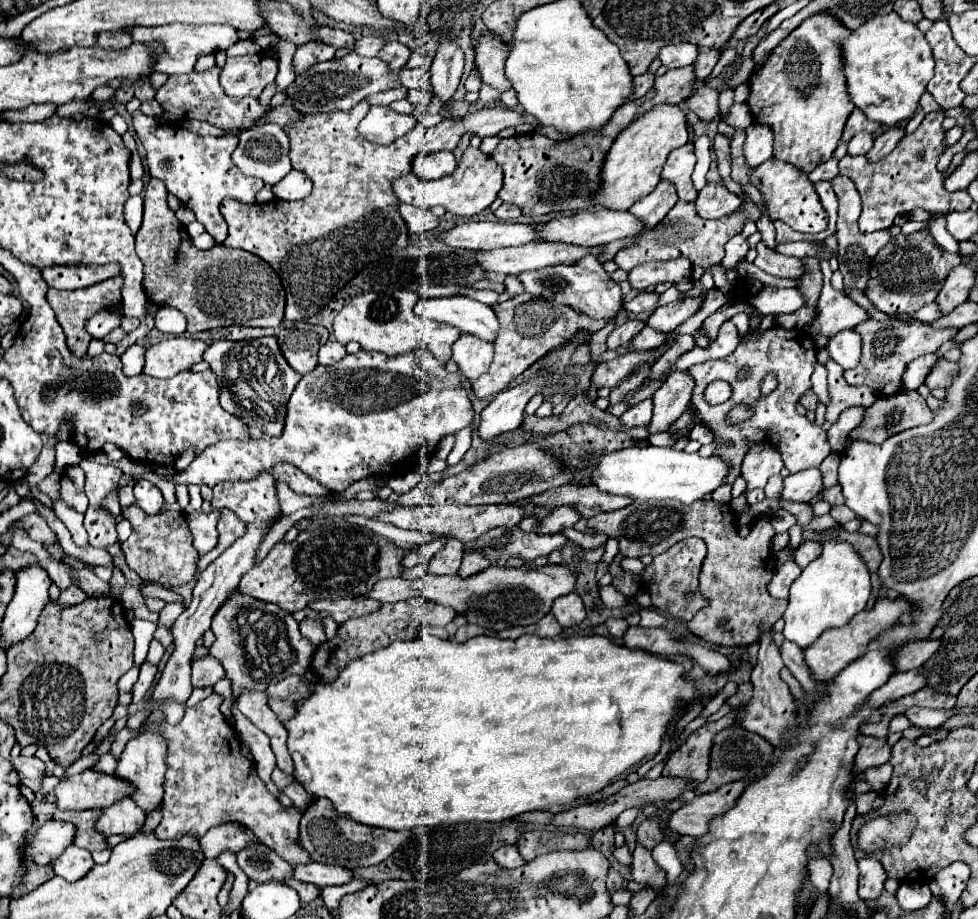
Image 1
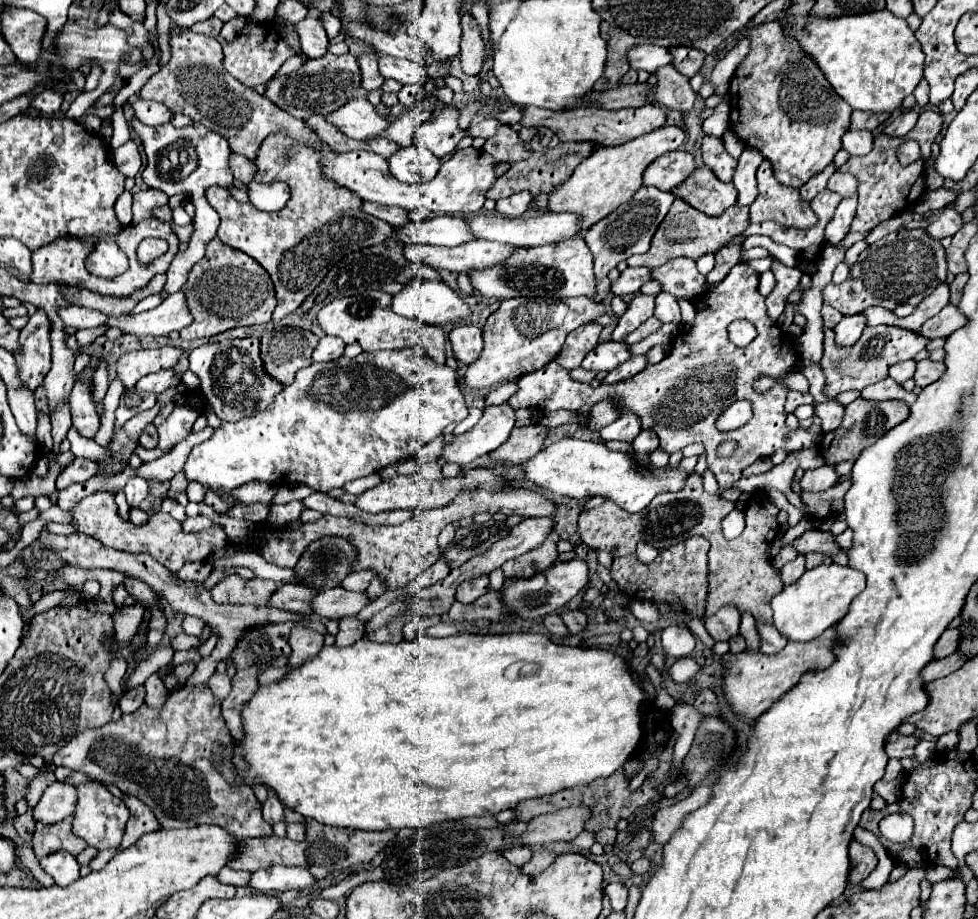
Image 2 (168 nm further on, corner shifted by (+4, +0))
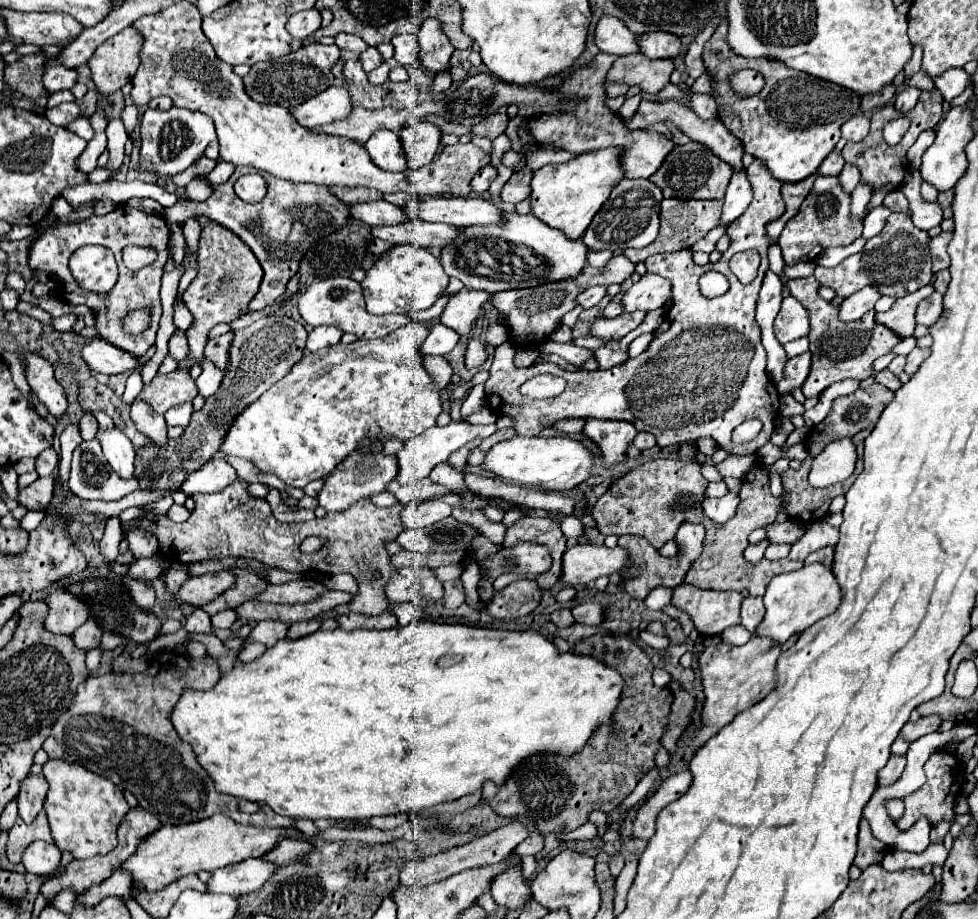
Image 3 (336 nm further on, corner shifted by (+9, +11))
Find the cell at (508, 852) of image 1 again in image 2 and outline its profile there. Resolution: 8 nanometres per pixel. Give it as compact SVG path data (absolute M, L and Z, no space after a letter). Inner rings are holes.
M519 846L519 848L511 848L511 850L505 850L503 852L503 856L511 862L511 864L515 864L515 866L523 866L523 864L527 864L529 860L531 860L531 856L533 856L533 852L531 852L531 848L527 848L527 846Z

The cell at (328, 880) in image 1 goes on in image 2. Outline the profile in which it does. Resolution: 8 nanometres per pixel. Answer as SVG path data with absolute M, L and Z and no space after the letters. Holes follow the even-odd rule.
M271 866L265 870L257 870L251 874L247 888L253 892L285 892L285 890L303 890L311 886L315 878L305 868L289 868L289 866Z

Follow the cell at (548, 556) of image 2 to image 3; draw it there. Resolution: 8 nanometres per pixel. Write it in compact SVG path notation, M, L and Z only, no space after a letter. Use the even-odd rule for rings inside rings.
M524 515L512 527L508 527L502 545L514 547L514 543L524 543L524 541L548 547L550 557L552 557L552 567L546 573L540 573L536 577L536 581L544 589L550 589L560 575L560 559L562 559L562 553L566 551L566 537L560 531L560 525L548 517L546 519L532 519L528 515Z

